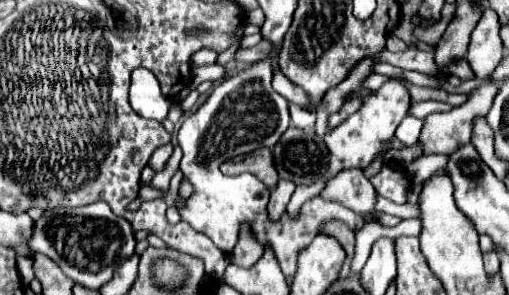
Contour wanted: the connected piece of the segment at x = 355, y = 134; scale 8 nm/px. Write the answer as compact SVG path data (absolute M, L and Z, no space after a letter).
M391 76L389 82L385 82L381 88L365 96L361 108L325 136L325 144L331 152L329 176L335 176L339 170L345 168L369 166L371 160L377 156L377 152L387 150L387 140L395 134L395 128L407 116L409 106L411 106L411 96L409 90L403 86L401 76Z

